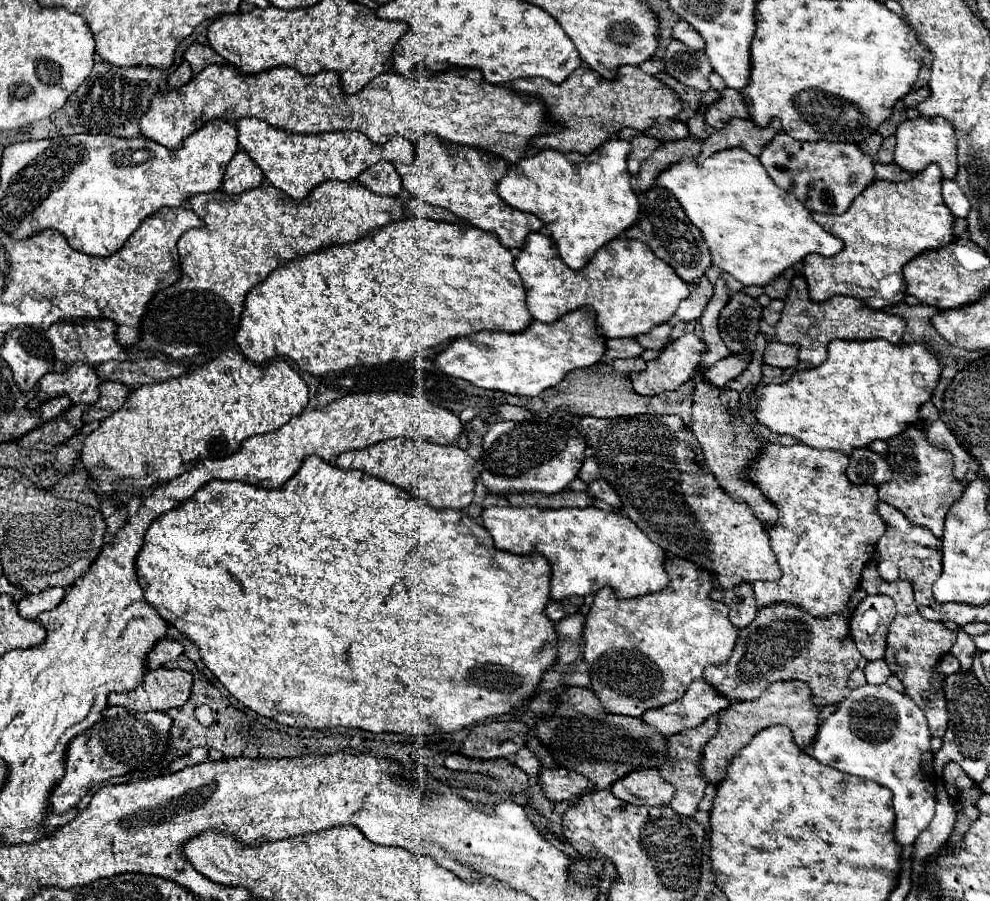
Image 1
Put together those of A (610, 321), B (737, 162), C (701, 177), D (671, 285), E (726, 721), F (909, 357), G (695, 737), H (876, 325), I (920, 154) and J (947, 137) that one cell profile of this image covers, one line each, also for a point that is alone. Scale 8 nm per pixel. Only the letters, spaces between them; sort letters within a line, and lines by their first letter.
A D
B C
E
F
G
H
I J

